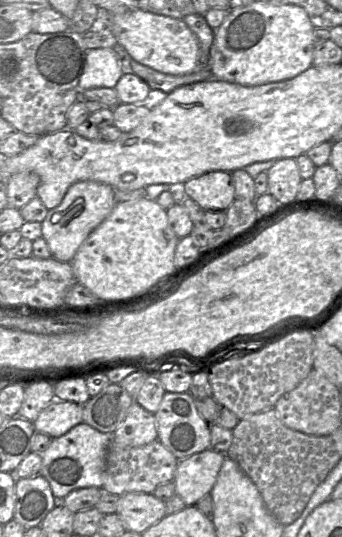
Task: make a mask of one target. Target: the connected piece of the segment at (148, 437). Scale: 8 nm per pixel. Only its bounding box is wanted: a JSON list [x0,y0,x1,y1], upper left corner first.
[112,401,158,447]

